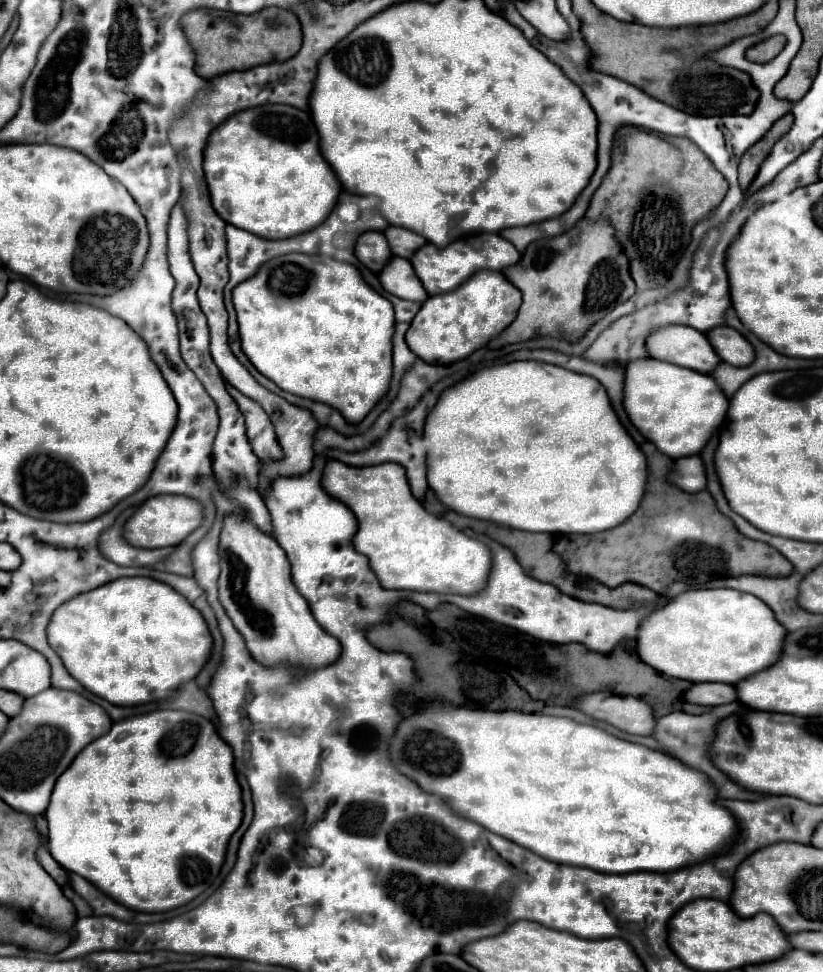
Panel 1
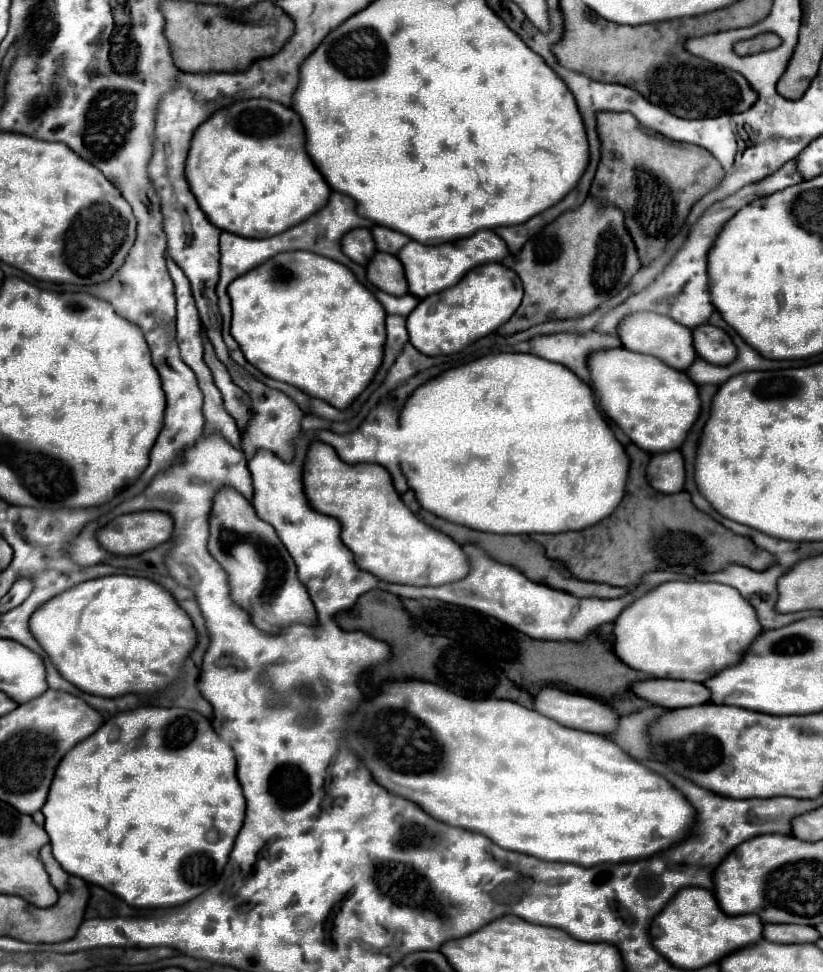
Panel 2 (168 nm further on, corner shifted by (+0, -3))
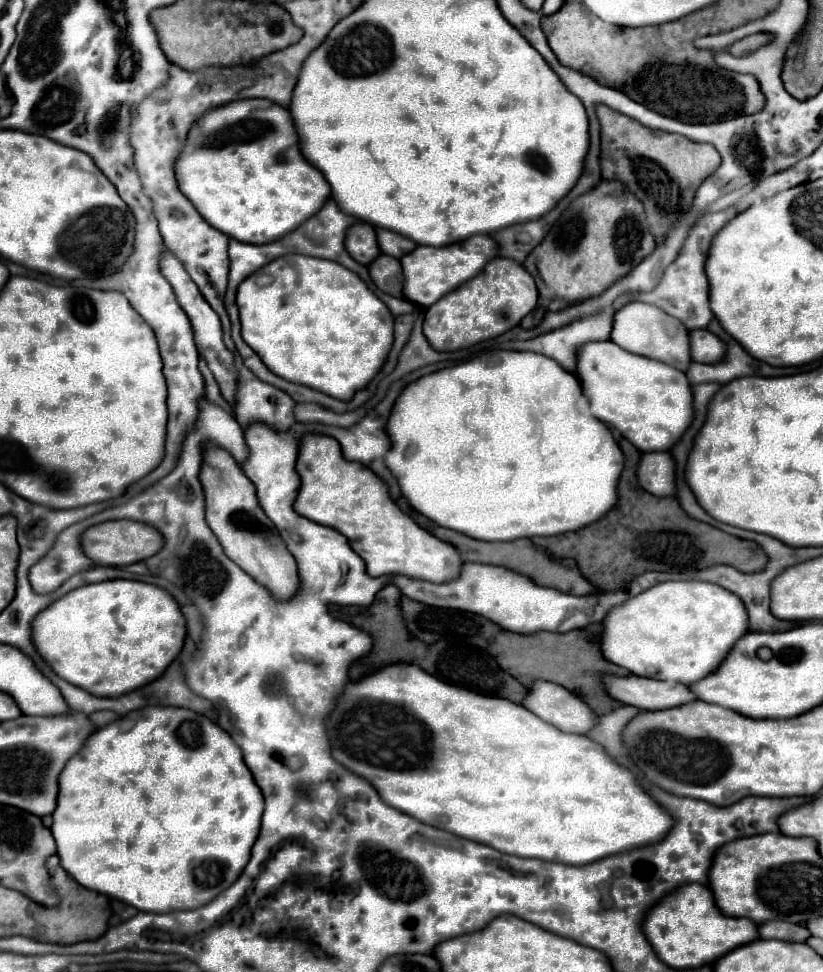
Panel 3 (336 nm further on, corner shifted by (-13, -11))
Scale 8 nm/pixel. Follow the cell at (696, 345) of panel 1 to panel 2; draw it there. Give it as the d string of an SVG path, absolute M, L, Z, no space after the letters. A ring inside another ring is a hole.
M636 312L634 316L626 316L626 320L622 320L622 328L618 328L618 338L624 348L656 356L676 370L686 370L696 360L690 328L670 320L668 316L658 316L656 312Z

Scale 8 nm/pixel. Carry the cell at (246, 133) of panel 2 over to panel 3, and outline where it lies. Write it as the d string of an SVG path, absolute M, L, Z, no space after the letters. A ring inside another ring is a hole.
M263 98L239 100L207 112L203 120L193 124L175 166L179 188L193 202L197 212L229 238L249 244L269 244L283 238L315 216L331 198L331 186L325 176L311 166L299 150L299 136L291 112Z

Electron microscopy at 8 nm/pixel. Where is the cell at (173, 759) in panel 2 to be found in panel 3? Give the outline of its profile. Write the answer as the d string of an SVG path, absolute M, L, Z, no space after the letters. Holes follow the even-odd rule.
M147 706L135 712L129 712L127 716L99 728L93 736L89 736L85 748L79 752L79 756L73 756L61 776L59 776L59 798L57 808L53 810L53 838L57 842L57 854L61 858L63 868L85 888L97 890L101 894L107 894L111 898L117 898L125 904L135 906L143 912L155 912L165 914L173 910L195 910L205 904L209 904L215 896L219 896L223 890L235 884L235 880L241 876L243 868L251 860L251 848L259 836L261 828L261 816L263 816L263 796L257 788L249 768L243 762L241 748L223 732L215 722L211 722L207 716L197 714L193 710L185 708L159 708L159 706Z

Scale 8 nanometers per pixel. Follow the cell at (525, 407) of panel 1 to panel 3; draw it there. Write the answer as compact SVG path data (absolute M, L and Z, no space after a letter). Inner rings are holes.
M499 350L493 354L479 356L475 360L463 362L453 368L439 370L435 374L423 376L417 382L409 384L405 392L397 398L387 432L391 436L391 470L395 472L401 492L407 496L411 506L419 510L429 520L437 522L439 526L463 532L477 540L489 540L489 542L503 542L503 540L519 540L519 538L533 538L533 536L559 536L565 532L575 532L579 528L585 528L597 520L601 520L613 506L617 504L617 484L621 478L621 472L625 468L625 456L615 442L611 430L607 424L591 416L589 402L583 396L581 382L575 378L575 374L563 370L555 360L535 354L535 352L509 352Z

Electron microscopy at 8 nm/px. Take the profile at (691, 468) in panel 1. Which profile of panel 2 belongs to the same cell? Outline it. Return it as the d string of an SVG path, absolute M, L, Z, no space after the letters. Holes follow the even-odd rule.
M662 452L662 456L650 456L646 466L648 484L662 494L676 494L684 486L684 460L680 452Z

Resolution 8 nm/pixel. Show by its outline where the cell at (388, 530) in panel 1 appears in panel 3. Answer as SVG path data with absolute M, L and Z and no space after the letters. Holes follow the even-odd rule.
M311 434L301 440L297 474L301 476L295 510L323 526L331 526L347 536L351 548L365 560L371 576L403 574L415 580L443 584L457 580L463 560L459 552L427 530L419 528L399 506L391 500L387 484L363 464L343 458L339 442L331 436Z

